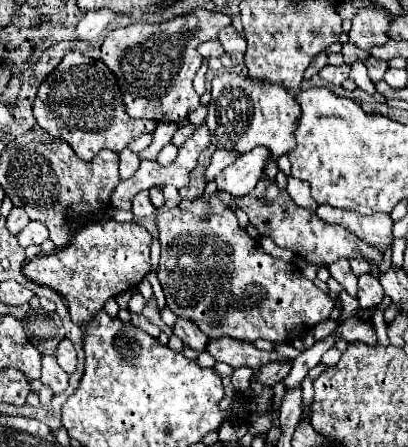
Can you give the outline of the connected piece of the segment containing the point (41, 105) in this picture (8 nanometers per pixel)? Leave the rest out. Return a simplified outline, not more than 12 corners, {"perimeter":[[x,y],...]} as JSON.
{"perimeter":[[68,53],[34,117],[84,161],[154,129],[102,61]]}

